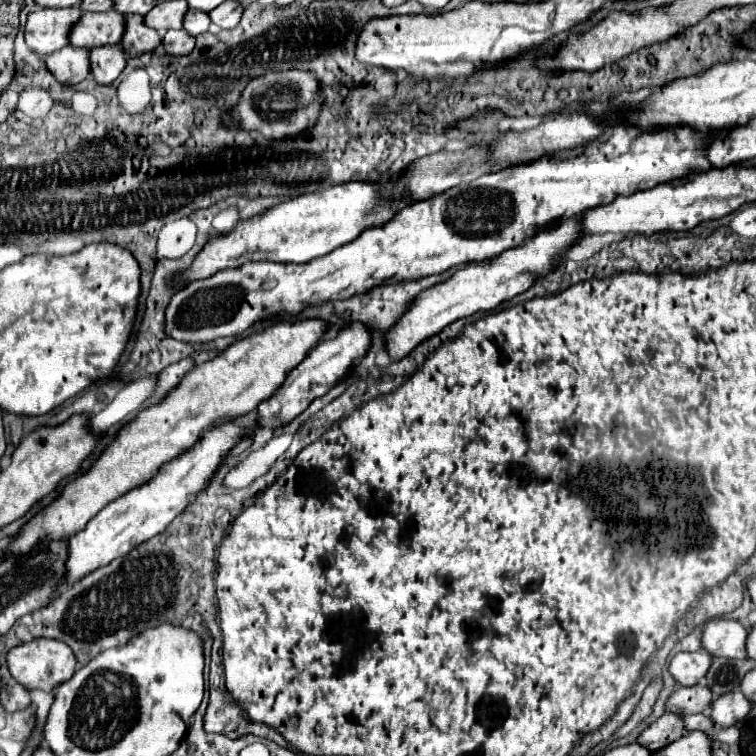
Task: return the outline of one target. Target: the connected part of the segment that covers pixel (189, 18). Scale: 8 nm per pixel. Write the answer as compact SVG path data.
M189 9L187 15L185 15L185 21L183 21L183 29L189 31L189 33L193 33L195 37L201 35L201 33L205 33L209 29L209 25L211 25L209 15L201 13L197 9Z

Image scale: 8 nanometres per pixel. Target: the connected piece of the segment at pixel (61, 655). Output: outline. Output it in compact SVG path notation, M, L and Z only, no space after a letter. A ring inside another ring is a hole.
M43 637L13 647L7 655L7 663L9 663L11 675L21 685L25 685L27 689L41 689L47 693L51 693L57 683L67 681L75 673L75 665L77 665L69 645L65 645L63 641L53 641L53 639L43 639Z

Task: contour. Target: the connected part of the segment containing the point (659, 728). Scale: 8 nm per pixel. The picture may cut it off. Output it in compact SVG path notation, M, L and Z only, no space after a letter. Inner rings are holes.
M665 713L663 717L659 717L651 727L647 727L639 741L641 745L645 745L651 751L659 751L665 745L669 745L671 741L677 741L679 737L683 737L685 733L685 721L679 713Z

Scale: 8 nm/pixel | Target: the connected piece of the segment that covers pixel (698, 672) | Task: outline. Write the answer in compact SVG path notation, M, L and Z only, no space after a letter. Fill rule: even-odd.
M705 649L695 653L677 653L669 663L669 671L679 681L679 685L691 687L691 685L697 685L701 677L705 677L711 663L713 663L713 657L709 657Z

